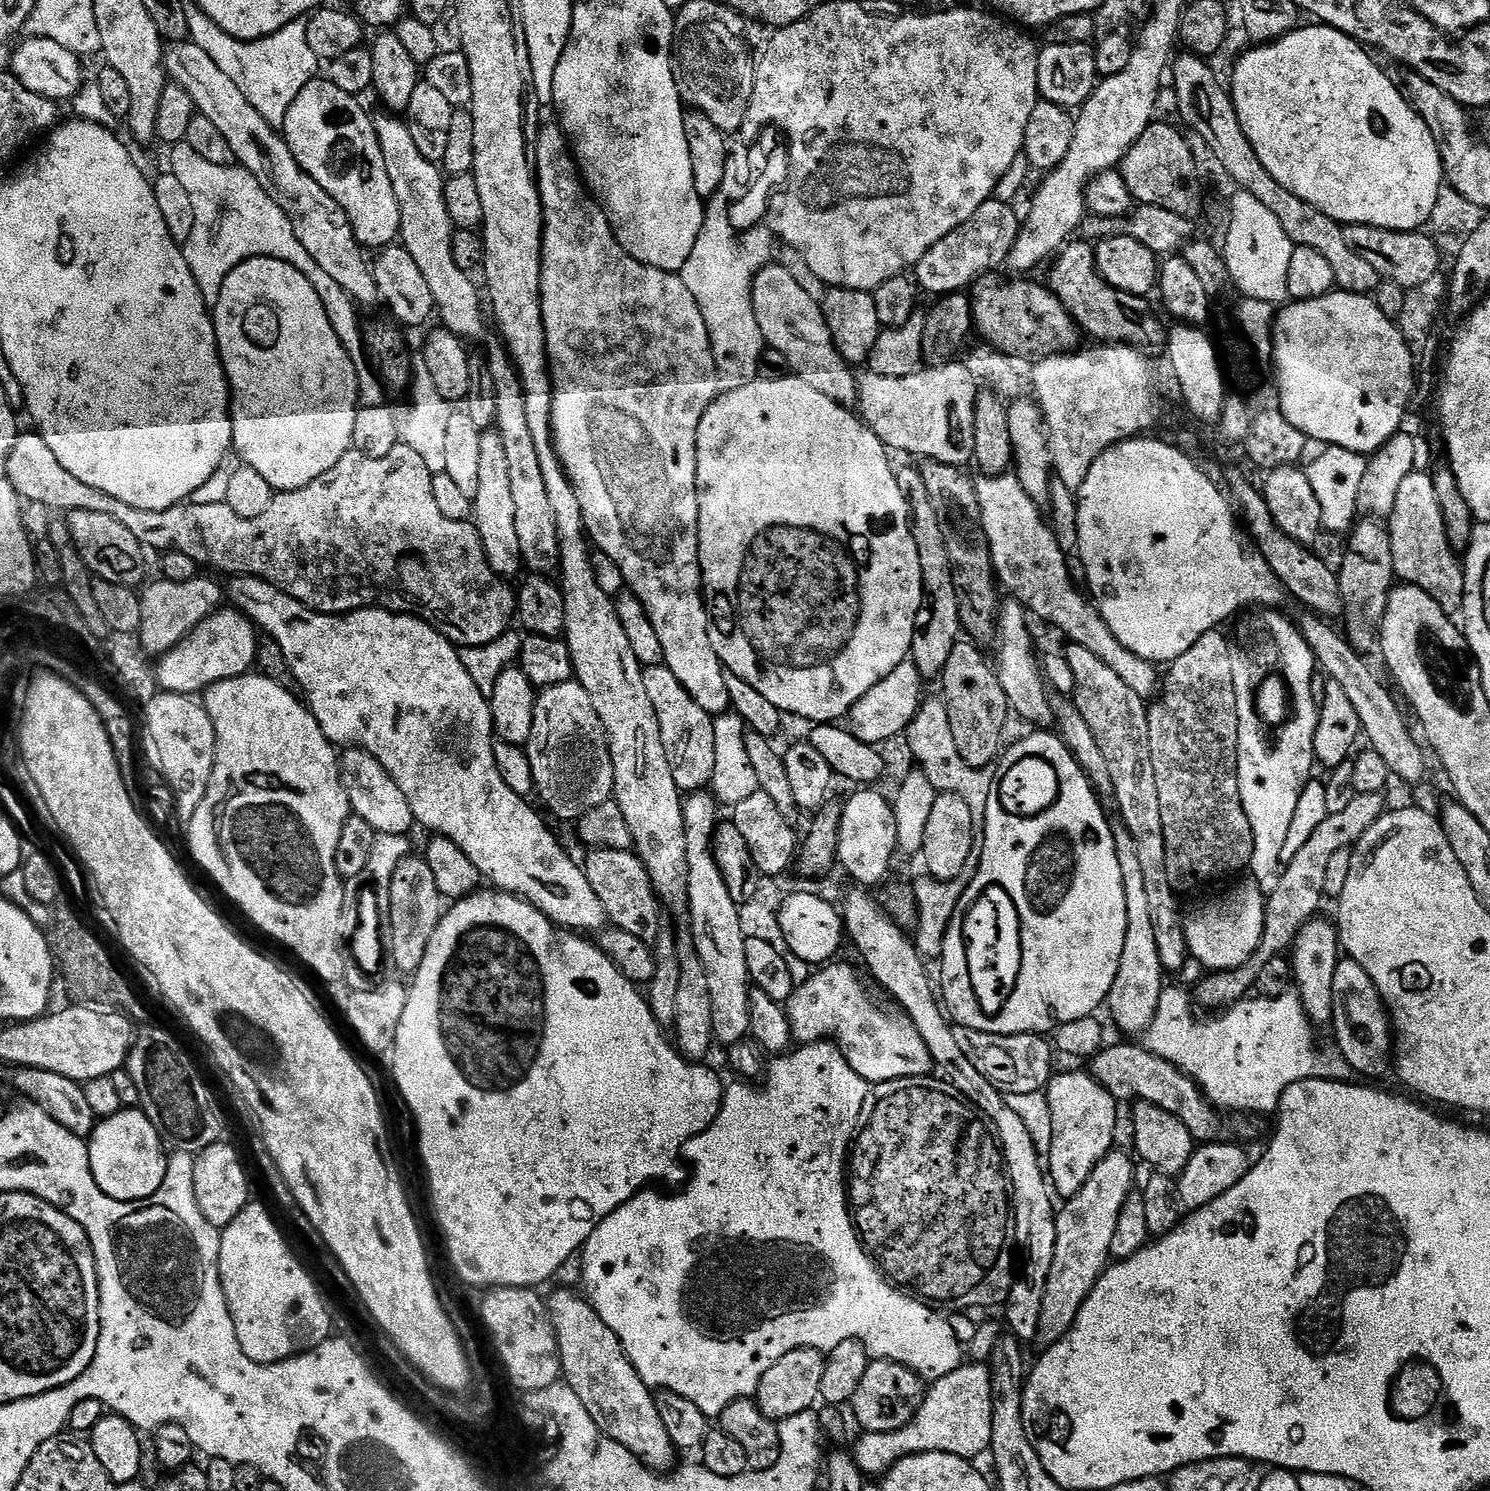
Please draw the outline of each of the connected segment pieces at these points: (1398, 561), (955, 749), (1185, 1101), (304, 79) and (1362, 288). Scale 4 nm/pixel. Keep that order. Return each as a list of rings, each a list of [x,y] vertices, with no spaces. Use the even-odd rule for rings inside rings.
[[[1404,512],[1404,520],[1395,520],[1389,515],[1386,523],[1390,534],[1396,580],[1405,585],[1420,587],[1430,598],[1434,598],[1434,602],[1449,618],[1455,618],[1459,612],[1463,613],[1466,608],[1465,565],[1447,538],[1446,522],[1441,522],[1440,528],[1420,528],[1420,524],[1424,524],[1424,512]]]
[[[936,694],[936,697],[930,699],[927,697],[908,726],[906,733],[908,746],[937,791],[960,792],[964,785],[968,788],[972,787],[981,796],[985,795],[988,787],[995,783],[995,769],[990,766],[982,767],[975,761],[968,760],[956,738],[956,729],[953,728],[951,717],[952,711],[941,695]]]
[[[1139,1043],[1136,1044],[1116,1044],[1113,1048],[1108,1046],[1099,1051],[1091,1057],[1091,1075],[1116,1101],[1153,1103],[1184,1122],[1197,1141],[1215,1141],[1219,1137],[1216,1135],[1220,1132],[1220,1116],[1212,1109],[1208,1101],[1211,1099],[1202,1091],[1201,1085],[1178,1066],[1154,1055]]]
[[[303,19],[288,24],[272,36],[262,40],[239,40],[222,29],[208,26],[201,36],[199,44],[206,54],[238,82],[242,94],[252,103],[273,126],[283,125],[290,106],[298,98],[298,94],[311,80],[317,79],[319,68],[322,68],[320,57],[314,54],[308,41],[308,26]]]
[[[1185,54],[1180,60],[1177,59],[1174,64],[1174,72],[1176,68],[1176,100],[1180,103],[1180,112],[1192,124],[1197,124],[1202,131],[1212,131],[1212,146],[1210,152],[1222,160],[1226,170],[1230,172],[1234,179],[1237,180],[1239,187],[1262,202],[1276,216],[1281,226],[1285,228],[1286,234],[1296,246],[1310,246],[1314,250],[1318,250],[1318,254],[1322,254],[1322,258],[1326,258],[1326,262],[1330,262],[1331,268],[1334,270],[1334,278],[1337,285],[1345,292],[1357,292],[1359,296],[1366,296],[1375,293],[1375,288],[1382,284],[1382,277],[1378,270],[1374,270],[1374,266],[1370,266],[1370,262],[1366,262],[1366,258],[1362,258],[1358,254],[1354,254],[1354,250],[1350,250],[1350,246],[1346,246],[1346,238],[1344,237],[1344,228],[1337,224],[1336,221],[1329,218],[1326,214],[1322,214],[1314,206],[1310,206],[1306,202],[1302,202],[1302,198],[1298,198],[1294,194],[1290,194],[1290,190],[1286,190],[1277,182],[1272,175],[1262,166],[1262,162],[1256,156],[1256,151],[1252,149],[1242,126],[1240,125],[1240,117],[1236,111],[1236,107],[1232,105],[1232,94],[1227,87],[1220,85],[1218,77],[1212,73],[1212,68],[1207,59],[1201,58],[1195,54]]]

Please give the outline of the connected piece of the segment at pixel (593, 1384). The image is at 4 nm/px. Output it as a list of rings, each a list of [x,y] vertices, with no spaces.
[[[560,1288],[546,1300],[556,1326],[556,1341],[560,1343],[563,1379],[598,1417],[604,1435],[625,1445],[633,1440],[636,1444],[632,1443],[630,1449],[642,1463],[657,1473],[667,1473],[676,1460],[678,1449],[662,1422],[661,1405],[657,1397],[656,1400],[652,1397],[655,1396],[653,1389],[646,1387],[638,1370],[634,1370],[614,1330],[602,1322],[592,1305],[577,1292]]]

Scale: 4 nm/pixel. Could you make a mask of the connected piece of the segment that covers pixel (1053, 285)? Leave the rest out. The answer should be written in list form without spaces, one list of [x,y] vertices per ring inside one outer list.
[[[1086,240],[1069,243],[1055,259],[1056,263],[1046,279],[1051,289],[1068,307],[1077,325],[1088,335],[1103,343],[1131,344],[1142,350],[1163,349],[1167,345],[1167,327],[1146,312],[1145,297],[1130,295],[1115,288],[1100,275],[1095,267],[1095,247]]]

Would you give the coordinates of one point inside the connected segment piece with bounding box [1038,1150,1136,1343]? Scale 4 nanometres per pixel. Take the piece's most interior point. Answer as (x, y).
(1085, 1228)

